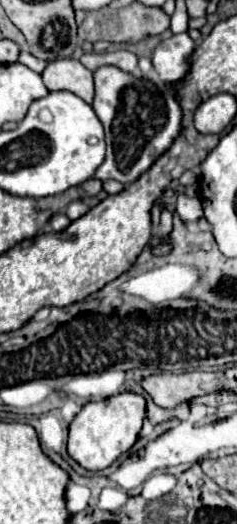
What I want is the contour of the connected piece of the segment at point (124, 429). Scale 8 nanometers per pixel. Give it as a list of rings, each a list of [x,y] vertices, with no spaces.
[[[121,393],[97,403],[87,403],[69,425],[67,453],[83,469],[101,471],[109,467],[121,453],[133,447],[141,431],[143,419],[145,419],[145,399],[135,393]]]

